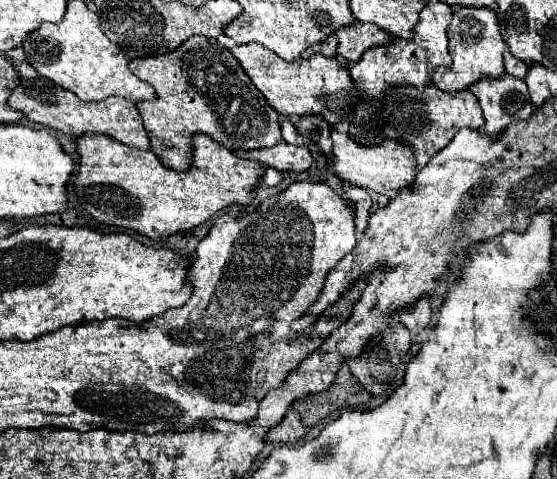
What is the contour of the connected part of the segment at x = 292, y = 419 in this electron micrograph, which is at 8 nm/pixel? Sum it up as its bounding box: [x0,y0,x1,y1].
[267,411,305,445]

